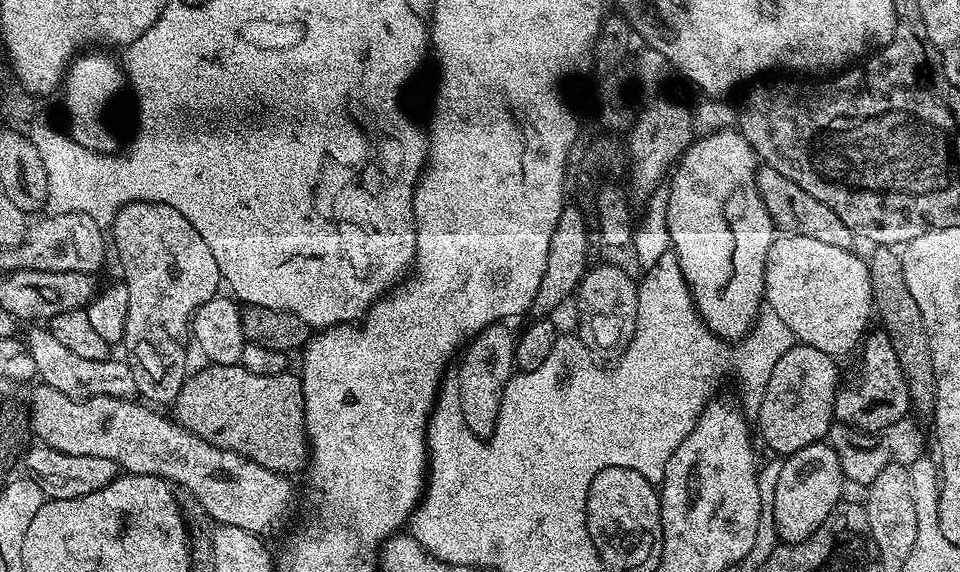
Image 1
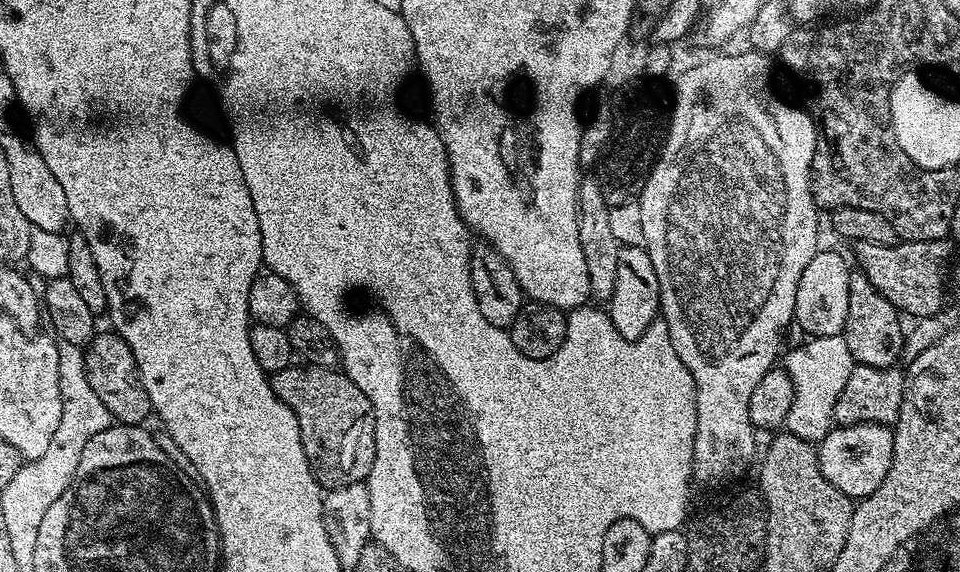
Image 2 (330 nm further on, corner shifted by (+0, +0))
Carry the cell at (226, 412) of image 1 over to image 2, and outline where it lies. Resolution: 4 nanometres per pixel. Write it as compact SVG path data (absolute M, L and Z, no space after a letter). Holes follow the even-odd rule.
M305 363L304 368L296 367L289 366L271 373L270 383L272 393L290 409L294 418L298 418L302 450L317 484L321 489L333 490L365 483L376 457L376 415L370 398L366 398L366 394L354 386L350 377L336 368L320 368L317 364L309 363Z

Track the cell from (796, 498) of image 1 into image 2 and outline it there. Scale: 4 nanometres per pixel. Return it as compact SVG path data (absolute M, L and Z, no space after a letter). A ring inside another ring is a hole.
M855 424L849 428L833 427L818 445L821 474L846 496L863 498L874 494L890 470L894 442L893 429L883 424Z

